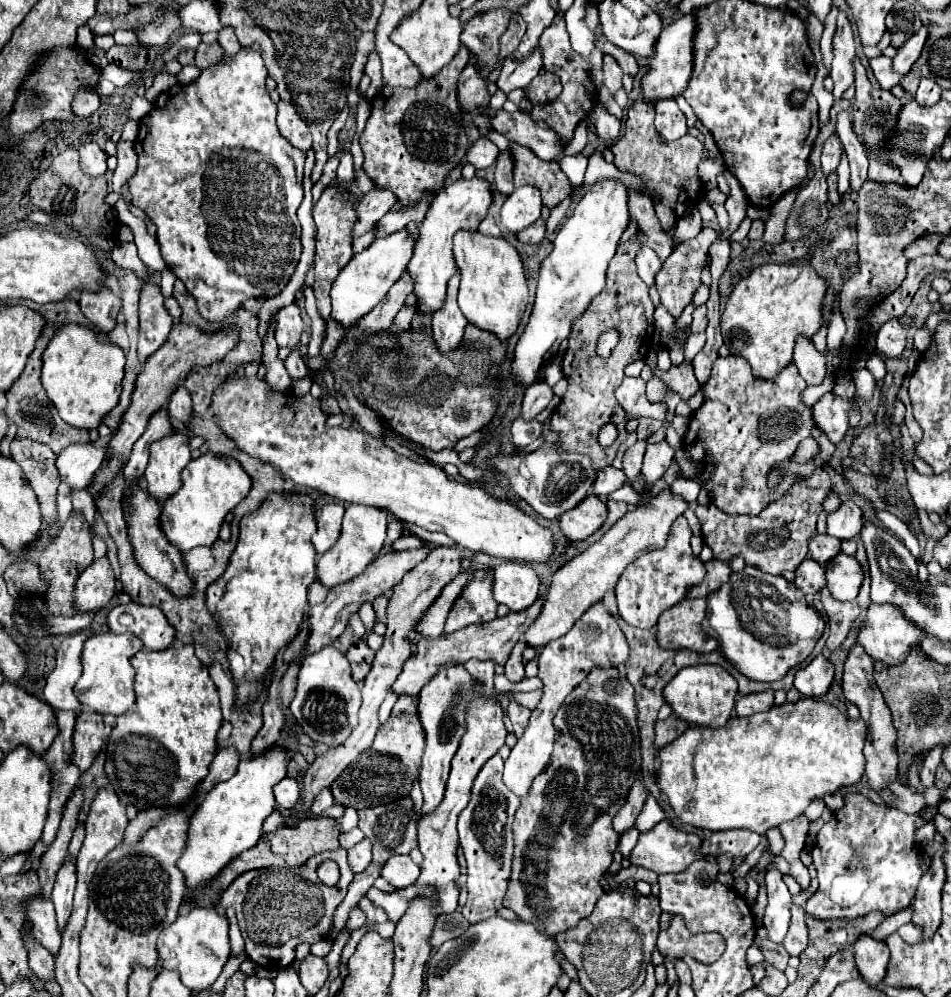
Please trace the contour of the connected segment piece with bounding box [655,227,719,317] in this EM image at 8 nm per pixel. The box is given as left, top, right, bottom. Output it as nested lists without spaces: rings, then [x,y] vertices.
[[[703,227],[701,233],[693,239],[687,239],[683,243],[679,243],[675,247],[675,251],[669,255],[669,259],[663,263],[661,271],[657,273],[657,279],[655,279],[655,287],[659,291],[659,297],[661,297],[661,305],[673,315],[677,317],[683,307],[693,299],[693,293],[697,291],[697,287],[701,285],[701,269],[703,265],[709,261],[709,245],[711,241],[715,241],[719,237],[719,233],[711,227]]]

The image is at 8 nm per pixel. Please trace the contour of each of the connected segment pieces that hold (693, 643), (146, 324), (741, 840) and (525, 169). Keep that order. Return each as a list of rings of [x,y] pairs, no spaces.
[[[683,599],[659,617],[657,639],[663,649],[691,649],[697,653],[711,653],[717,649],[717,641],[707,637],[701,629],[701,621],[707,613],[705,599]]]
[[[145,283],[141,289],[139,301],[139,343],[137,343],[137,359],[145,363],[165,341],[173,327],[173,317],[163,307],[163,295],[159,285]]]
[[[731,829],[727,833],[711,833],[703,839],[701,853],[717,857],[721,853],[731,853],[733,857],[749,855],[759,843],[759,835],[747,829]]]
[[[489,131],[487,137],[501,151],[505,151],[505,149],[513,151],[513,157],[515,157],[515,187],[521,187],[521,185],[537,187],[541,191],[545,207],[549,207],[549,209],[557,207],[563,199],[567,199],[575,191],[575,187],[571,187],[565,173],[559,169],[559,163],[537,159],[535,153],[531,153],[531,149],[507,141],[507,137],[503,137],[501,133]]]

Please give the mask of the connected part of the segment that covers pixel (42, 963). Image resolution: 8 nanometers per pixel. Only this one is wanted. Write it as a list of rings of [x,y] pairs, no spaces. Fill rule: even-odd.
[[[27,921],[21,927],[21,937],[23,937],[23,945],[27,949],[29,967],[33,969],[33,973],[41,979],[51,981],[53,973],[55,973],[55,957],[45,947],[41,947],[33,937],[27,937]]]

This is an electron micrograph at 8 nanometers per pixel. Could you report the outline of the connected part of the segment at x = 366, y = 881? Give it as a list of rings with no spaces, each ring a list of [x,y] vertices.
[[[401,797],[399,801],[393,801],[389,805],[377,805],[377,807],[369,807],[369,809],[363,809],[359,811],[359,829],[367,835],[367,839],[371,839],[373,843],[373,861],[371,865],[353,877],[353,881],[349,883],[349,891],[347,891],[347,897],[345,901],[337,907],[335,911],[335,919],[333,919],[333,931],[331,931],[331,937],[337,935],[337,931],[345,925],[347,921],[347,913],[353,905],[359,903],[359,899],[373,887],[375,879],[381,875],[381,867],[387,863],[389,857],[393,857],[395,853],[399,855],[409,855],[409,851],[413,847],[417,847],[417,815],[413,811],[413,799],[411,797]]]

